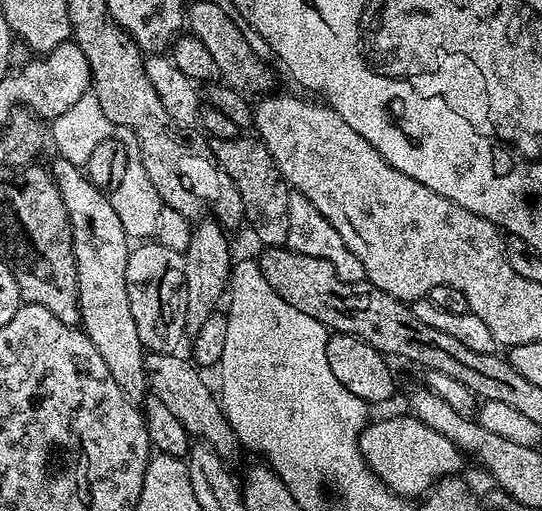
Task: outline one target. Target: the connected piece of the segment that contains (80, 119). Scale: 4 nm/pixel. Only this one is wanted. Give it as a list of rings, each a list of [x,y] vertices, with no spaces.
[[[91,91],[83,94],[70,109],[66,109],[65,113],[54,119],[50,125],[50,139],[51,142],[53,139],[59,151],[57,154],[76,166],[87,162],[92,139],[101,138],[111,138],[127,146],[126,173],[122,181],[118,181],[118,185],[111,188],[110,198],[114,205],[114,213],[118,213],[122,221],[122,229],[128,235],[129,240],[147,240],[156,234],[156,218],[162,204],[154,185],[150,185],[146,177],[146,169],[142,169],[142,161],[135,146],[132,146],[134,141],[132,131],[126,129],[125,126],[114,125],[109,118],[106,118],[98,103],[97,95]]]

